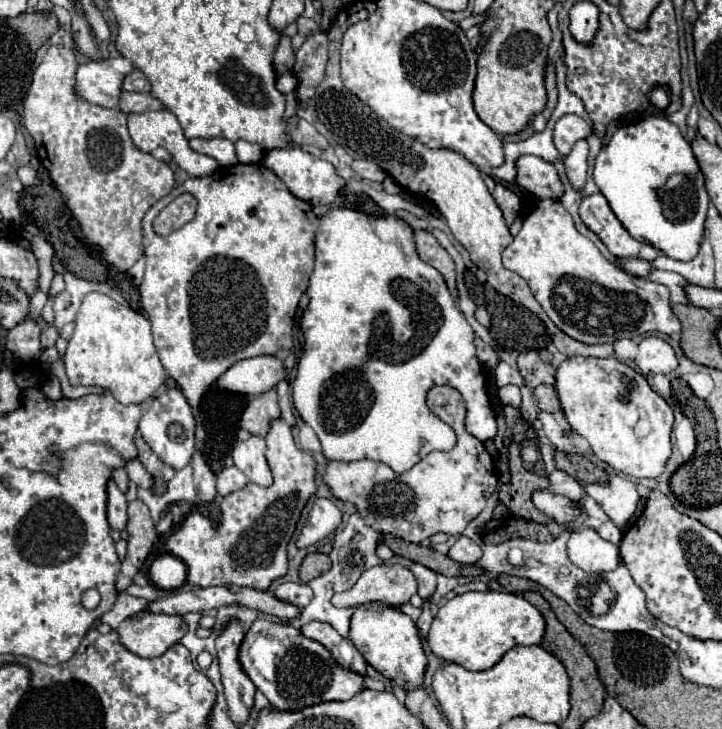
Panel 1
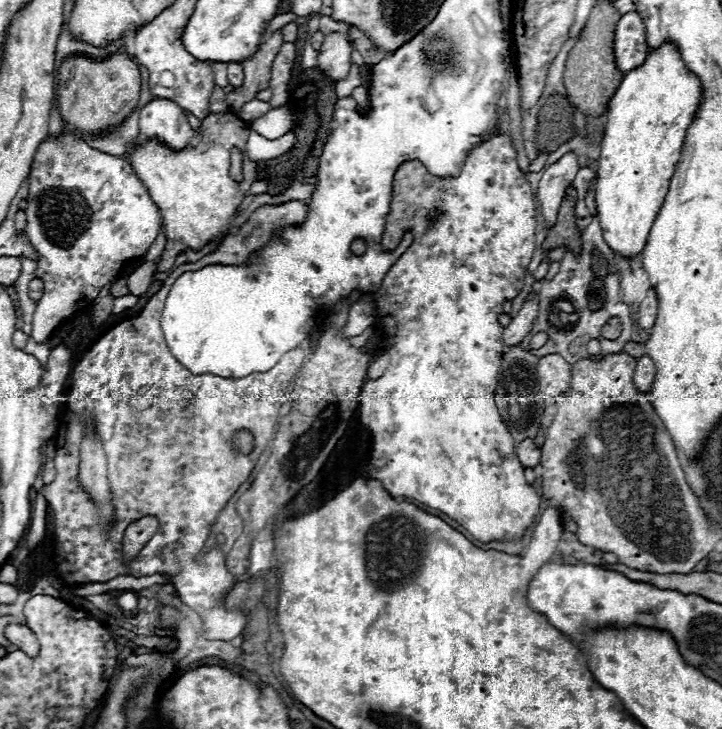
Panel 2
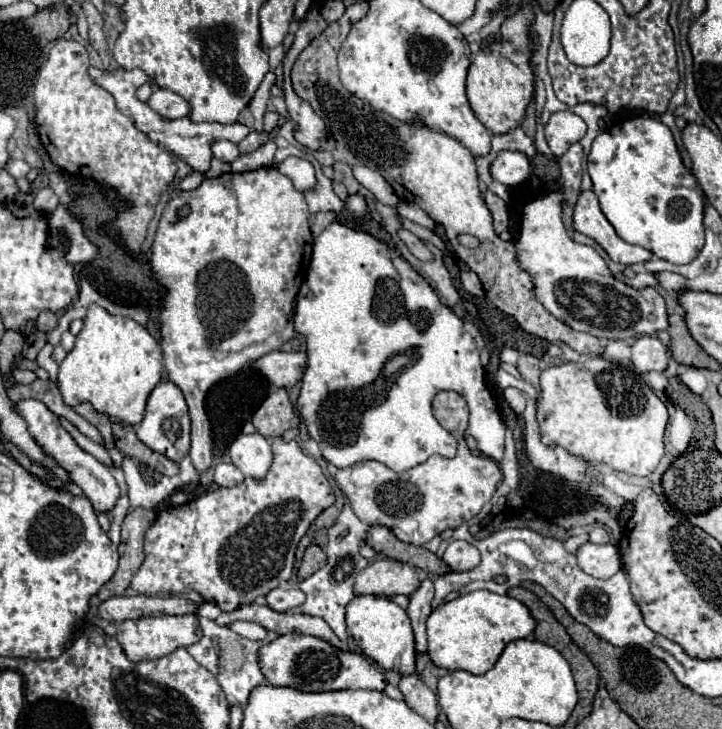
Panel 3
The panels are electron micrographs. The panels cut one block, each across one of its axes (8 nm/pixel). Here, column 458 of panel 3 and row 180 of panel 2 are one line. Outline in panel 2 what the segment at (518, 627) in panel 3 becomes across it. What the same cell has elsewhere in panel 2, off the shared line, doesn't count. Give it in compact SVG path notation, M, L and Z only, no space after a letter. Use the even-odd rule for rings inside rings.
M668 42L668 44L662 44L656 52L650 52L650 54L646 56L646 60L644 60L642 66L630 70L630 72L624 76L624 80L622 80L620 88L616 90L616 94L610 98L610 102L608 102L608 122L606 122L606 126L604 126L604 136L602 136L602 146L600 146L600 158L598 158L598 170L596 170L596 210L598 210L598 220L600 220L602 236L604 236L606 244L614 250L616 258L634 260L634 258L644 250L646 240L648 240L648 234L650 234L650 228L652 228L652 224L654 224L654 220L656 220L656 216L658 216L658 212L662 210L664 198L666 198L666 194L668 194L668 184L670 184L670 178L672 178L672 174L674 174L674 168L676 168L676 164L678 164L678 160L680 160L684 136L686 136L686 130L688 130L688 126L690 126L690 122L692 122L694 110L696 110L696 106L698 106L698 102L700 102L700 96L702 96L702 84L700 84L700 80L698 80L694 74L690 74L690 72L686 70L686 66L684 66L682 60L680 60L680 54L678 54L676 46Z

